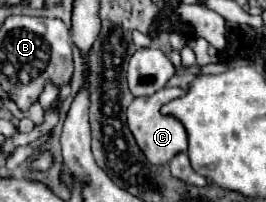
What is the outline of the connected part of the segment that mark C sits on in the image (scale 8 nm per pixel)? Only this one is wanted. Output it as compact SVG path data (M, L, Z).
M163 87L161 91L155 91L151 97L135 97L131 101L131 105L127 107L127 125L129 125L129 129L131 129L131 133L133 133L135 141L137 141L137 145L145 153L145 157L151 163L155 163L155 165L167 163L177 153L187 151L187 133L185 133L185 127L175 117L167 117L167 115L159 113L159 109L165 103L169 103L175 97L181 97L183 93L185 93L183 89Z

